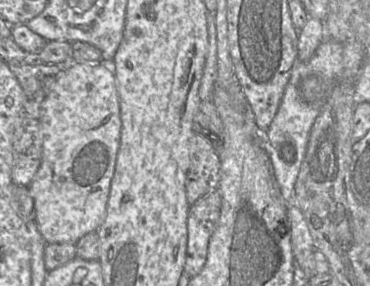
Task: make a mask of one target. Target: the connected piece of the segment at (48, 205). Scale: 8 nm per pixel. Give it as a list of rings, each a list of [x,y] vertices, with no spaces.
[[[75,62],[69,69],[56,75],[45,93],[45,98],[41,104],[39,121],[41,123],[42,159],[28,188],[34,200],[35,223],[46,243],[70,243],[75,245],[84,235],[96,232],[106,216],[110,184],[114,174],[121,135],[120,104],[113,69],[106,63]]]

